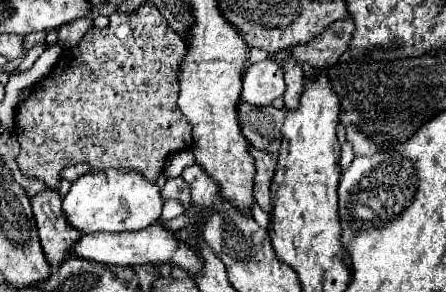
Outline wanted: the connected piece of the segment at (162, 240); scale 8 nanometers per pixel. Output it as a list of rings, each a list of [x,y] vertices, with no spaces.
[[[153,223],[147,229],[141,231],[123,231],[123,233],[87,233],[81,235],[79,241],[73,245],[73,249],[69,251],[71,257],[77,259],[87,259],[87,261],[95,261],[95,263],[103,263],[103,265],[145,265],[145,263],[169,263],[179,265],[181,269],[185,269],[189,275],[195,275],[197,269],[201,269],[201,257],[197,251],[189,249],[189,245],[185,241],[177,241],[173,237],[171,231],[167,231],[163,225]]]

